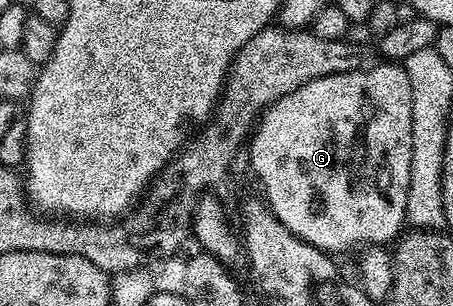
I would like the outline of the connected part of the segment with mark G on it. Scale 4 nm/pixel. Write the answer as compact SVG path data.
M402 64L382 65L384 66L374 66L371 70L359 68L349 70L347 74L324 76L320 80L312 80L308 84L296 88L296 92L288 92L288 96L284 96L266 107L248 142L250 166L254 169L259 184L262 185L263 192L261 191L261 193L264 195L264 201L276 216L276 220L280 220L280 224L284 224L284 228L288 228L288 232L300 236L308 244L327 252L346 250L349 246L369 248L390 244L404 230L406 205L408 204L408 180L412 172L412 91Z

